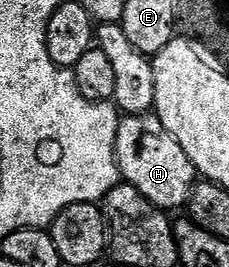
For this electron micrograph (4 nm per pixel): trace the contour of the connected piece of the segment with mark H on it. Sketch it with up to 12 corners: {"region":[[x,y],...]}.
{"region":[[154,113],[124,115],[123,182],[169,213],[187,204],[196,166]]}

